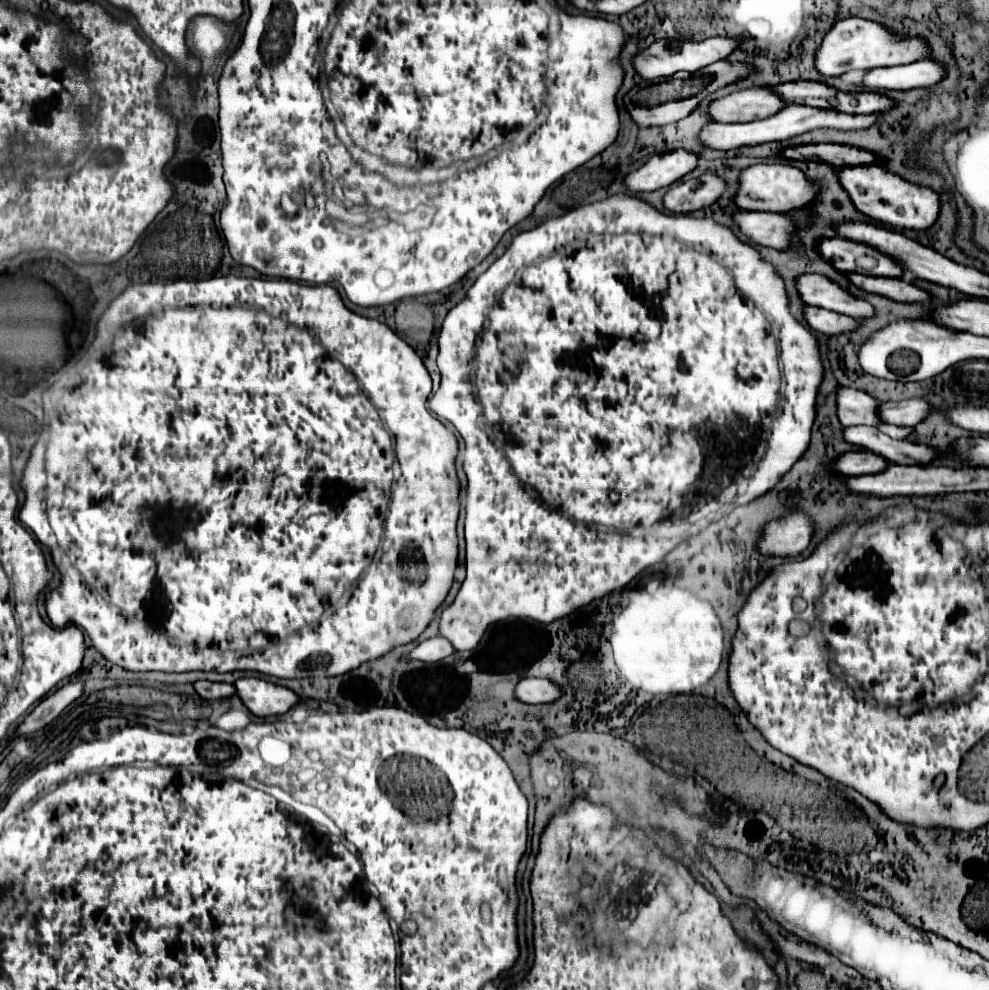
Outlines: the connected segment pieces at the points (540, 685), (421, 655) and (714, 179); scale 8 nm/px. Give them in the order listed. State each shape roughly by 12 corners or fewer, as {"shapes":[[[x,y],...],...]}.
{"shapes":[[[523,679],[523,703],[553,703],[563,689],[549,679]],[[445,637],[419,643],[409,659],[427,663],[457,653]],[[705,173],[671,187],[663,203],[673,213],[713,205],[727,189]]]}

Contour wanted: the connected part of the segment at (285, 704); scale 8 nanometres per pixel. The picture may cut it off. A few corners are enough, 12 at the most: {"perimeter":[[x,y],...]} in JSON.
{"perimeter":[[261,679],[235,689],[257,717],[283,715],[299,703],[291,689]]}

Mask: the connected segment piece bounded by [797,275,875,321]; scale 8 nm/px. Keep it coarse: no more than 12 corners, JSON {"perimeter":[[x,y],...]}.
{"perimeter":[[799,275],[807,305],[871,319],[875,307],[823,275]]}

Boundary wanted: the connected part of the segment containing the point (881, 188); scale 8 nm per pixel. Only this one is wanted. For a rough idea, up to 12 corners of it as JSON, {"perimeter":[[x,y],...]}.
{"perimeter":[[879,167],[839,173],[855,207],[899,229],[929,229],[941,195]]}

